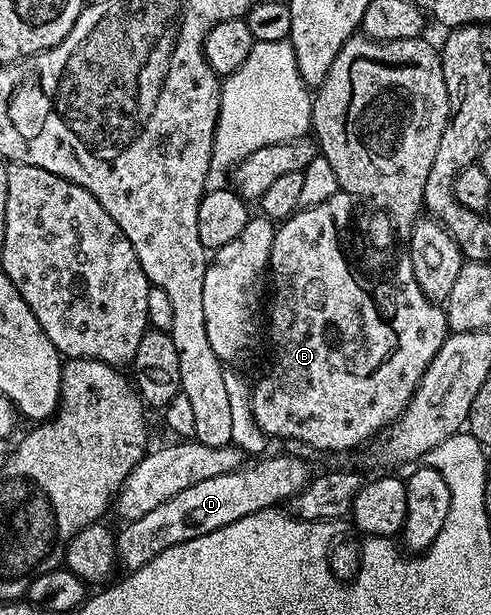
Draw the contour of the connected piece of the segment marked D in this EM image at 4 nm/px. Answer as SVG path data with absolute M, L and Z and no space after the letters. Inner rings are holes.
M261 457L258 461L246 460L241 468L227 475L203 479L179 491L179 495L167 499L167 503L159 503L159 507L147 511L147 515L124 522L120 526L122 529L118 528L115 533L116 564L120 568L122 565L125 571L138 569L155 559L155 555L167 551L167 547L199 539L199 535L219 531L219 527L227 527L227 523L280 506L280 501L288 502L296 497L310 476L311 470L301 457Z

